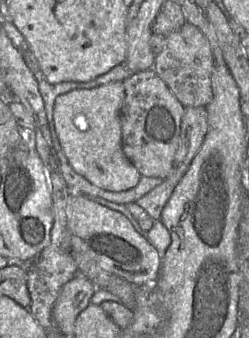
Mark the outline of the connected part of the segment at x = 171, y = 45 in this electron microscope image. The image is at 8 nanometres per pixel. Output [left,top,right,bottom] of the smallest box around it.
[153,22,215,107]

